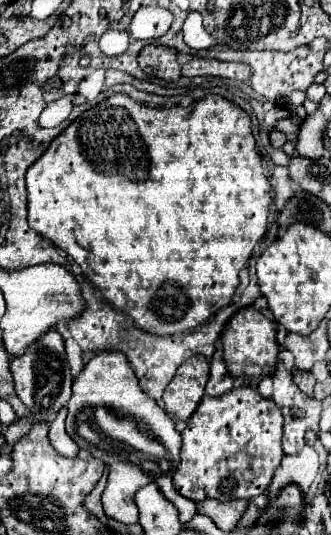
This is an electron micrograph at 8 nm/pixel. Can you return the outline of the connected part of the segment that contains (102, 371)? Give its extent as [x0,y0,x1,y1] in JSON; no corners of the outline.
[65,352,182,466]

